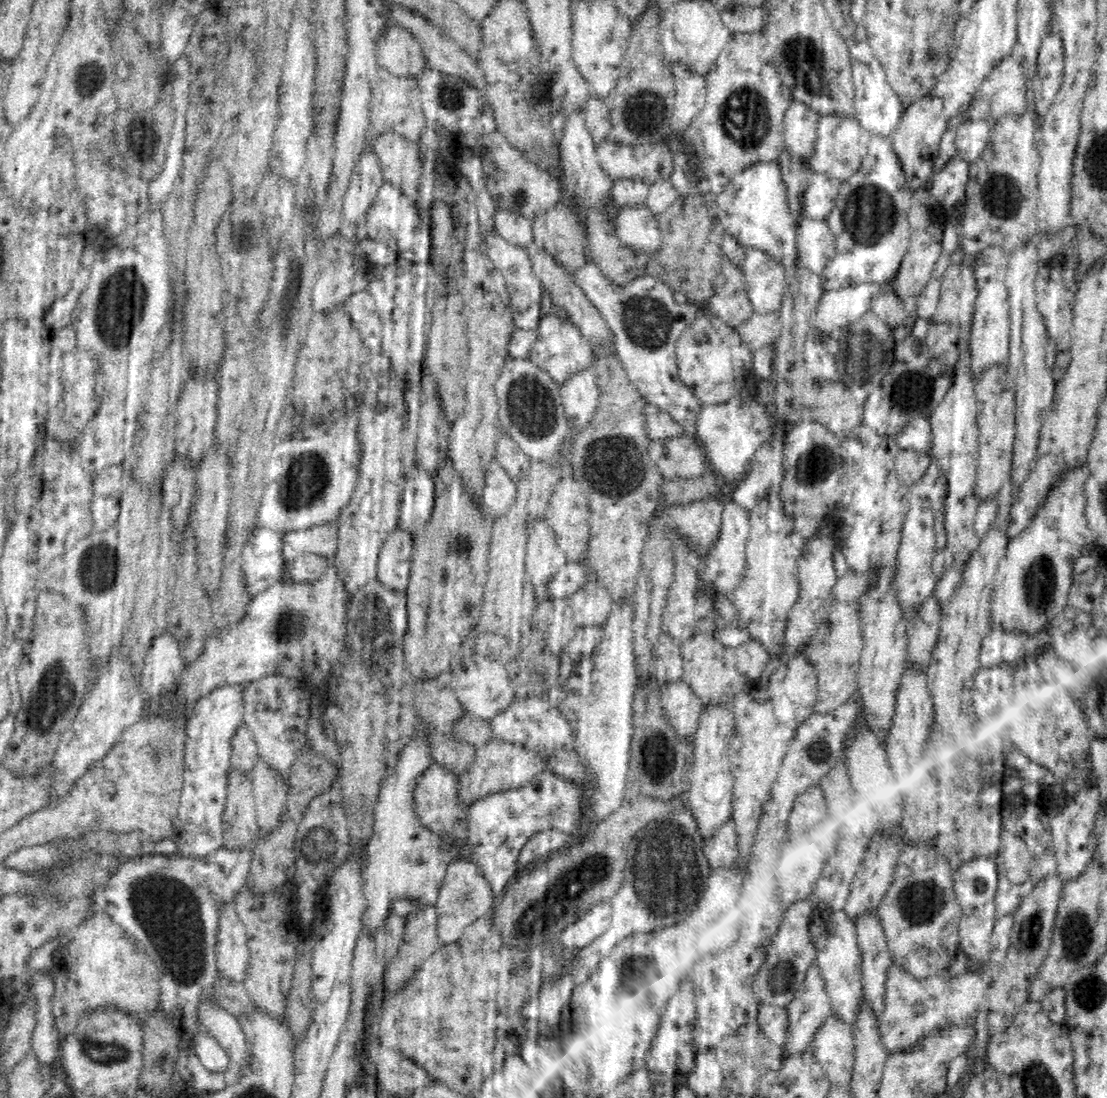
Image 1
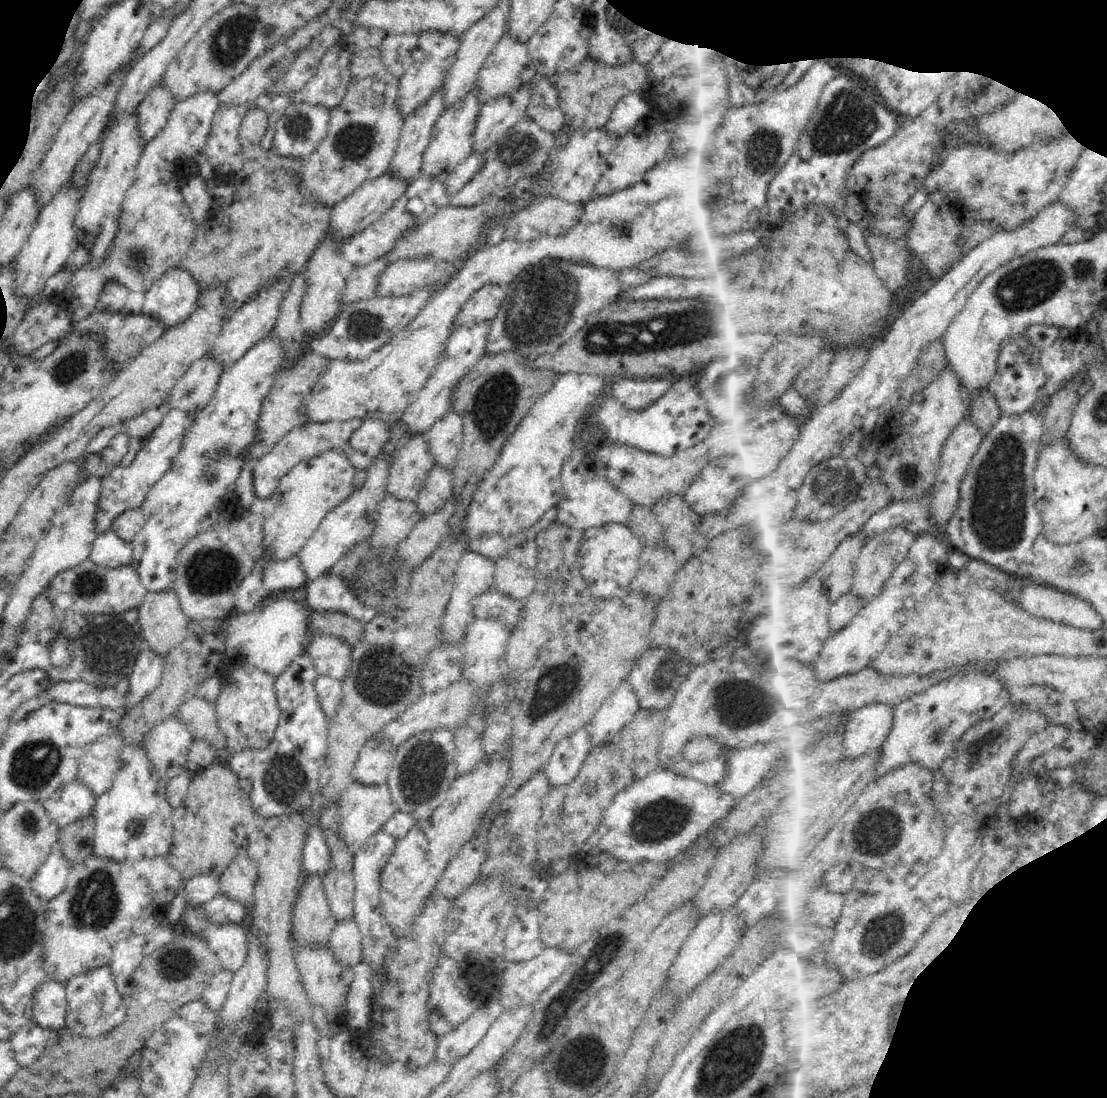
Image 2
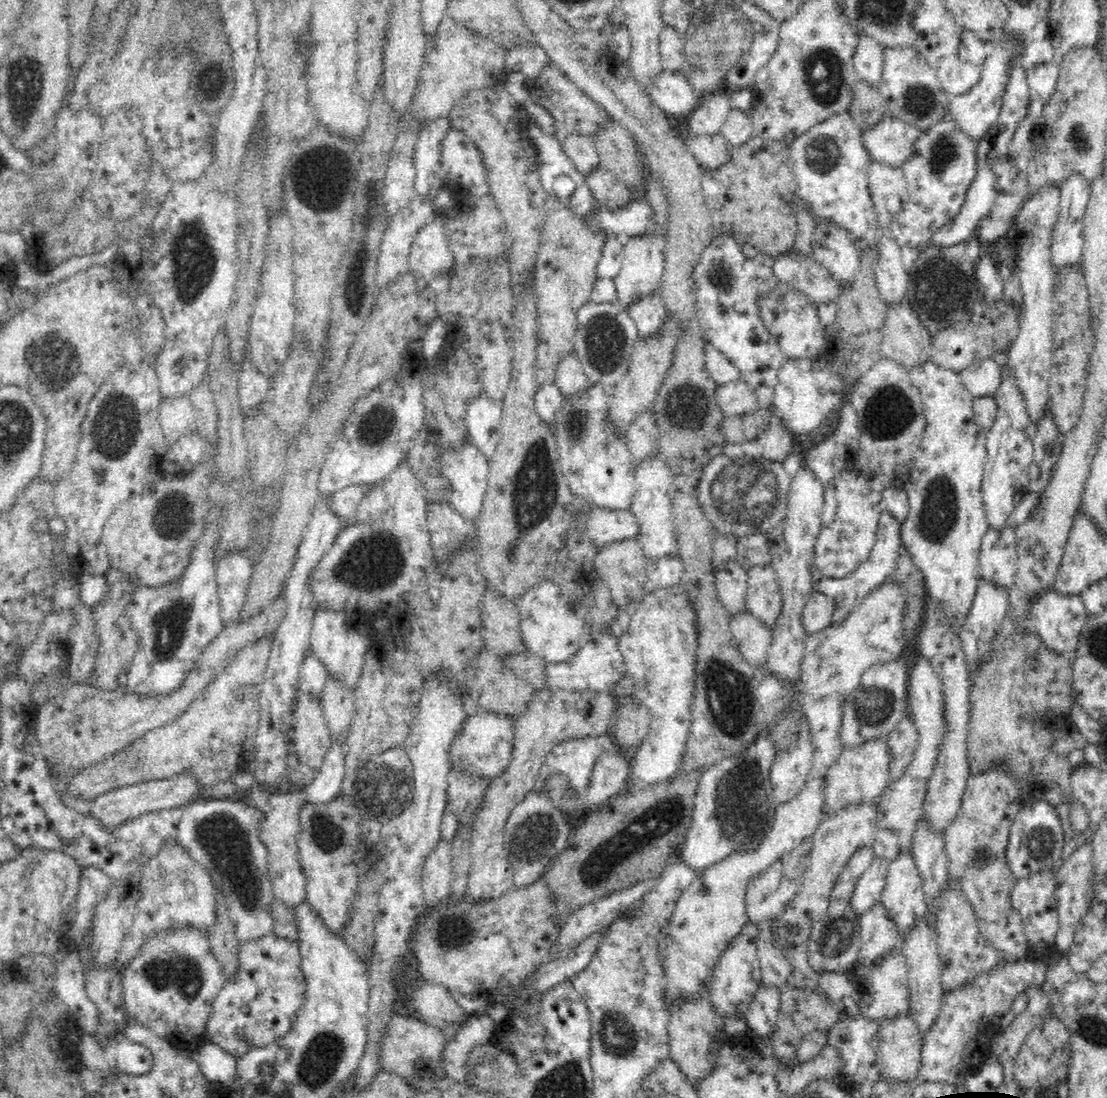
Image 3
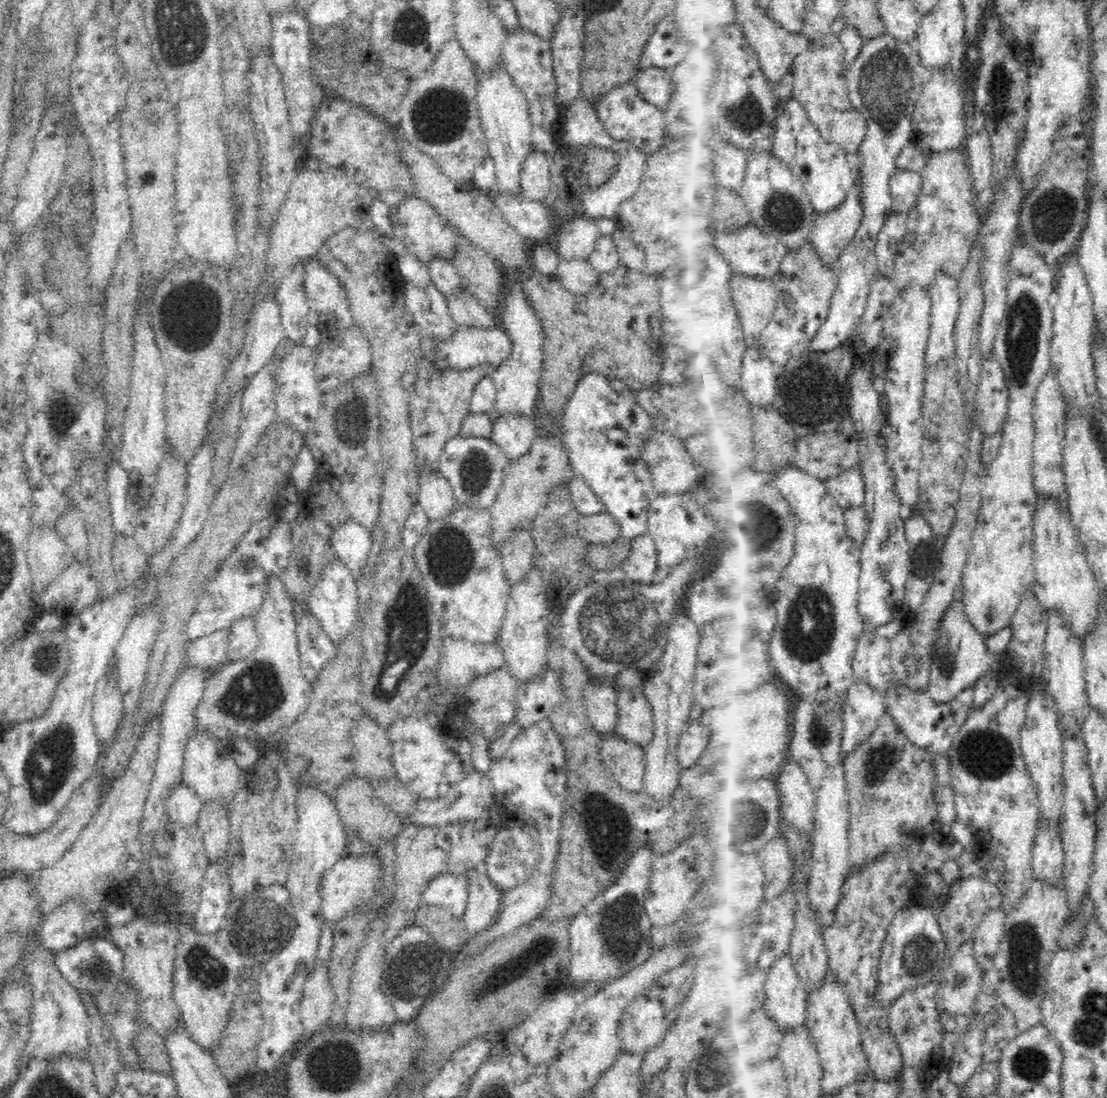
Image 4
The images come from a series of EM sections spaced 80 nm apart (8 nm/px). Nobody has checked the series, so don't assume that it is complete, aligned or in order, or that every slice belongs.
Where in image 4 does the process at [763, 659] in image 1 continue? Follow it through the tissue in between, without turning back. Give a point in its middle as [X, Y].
[692, 744]

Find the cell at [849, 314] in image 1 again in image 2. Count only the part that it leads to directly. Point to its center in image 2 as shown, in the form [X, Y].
[78, 691]

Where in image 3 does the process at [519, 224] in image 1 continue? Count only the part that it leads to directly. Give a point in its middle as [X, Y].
[581, 149]

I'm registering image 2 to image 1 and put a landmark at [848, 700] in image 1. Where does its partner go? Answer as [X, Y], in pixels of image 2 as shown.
[302, 353]

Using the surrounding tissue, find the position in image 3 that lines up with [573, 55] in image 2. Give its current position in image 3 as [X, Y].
[840, 1043]

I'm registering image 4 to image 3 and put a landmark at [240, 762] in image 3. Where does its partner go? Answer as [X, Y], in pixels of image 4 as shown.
[119, 903]

